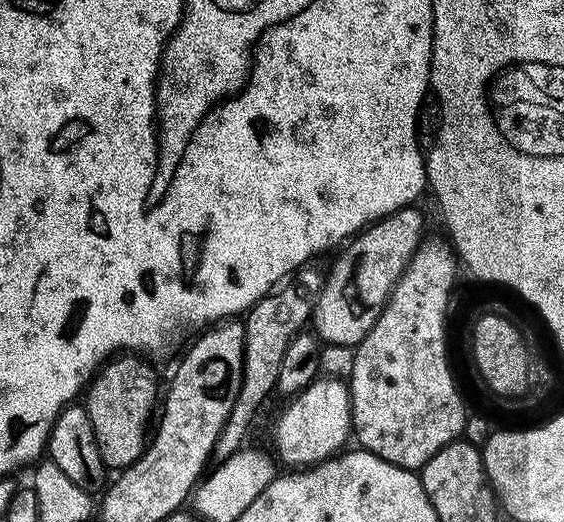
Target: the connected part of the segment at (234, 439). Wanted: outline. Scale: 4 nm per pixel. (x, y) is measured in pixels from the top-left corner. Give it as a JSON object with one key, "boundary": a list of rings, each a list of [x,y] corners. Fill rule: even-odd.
{"boundary":[[[307,264],[301,270],[295,270],[289,278],[278,283],[269,290],[251,310],[244,315],[244,356],[242,357],[242,379],[240,392],[236,396],[236,404],[232,404],[232,412],[216,440],[214,458],[221,460],[232,456],[243,449],[246,433],[262,406],[262,401],[269,394],[275,393],[280,364],[283,363],[284,352],[295,335],[305,331],[314,317],[314,305],[322,291],[323,271],[313,270]]]}

